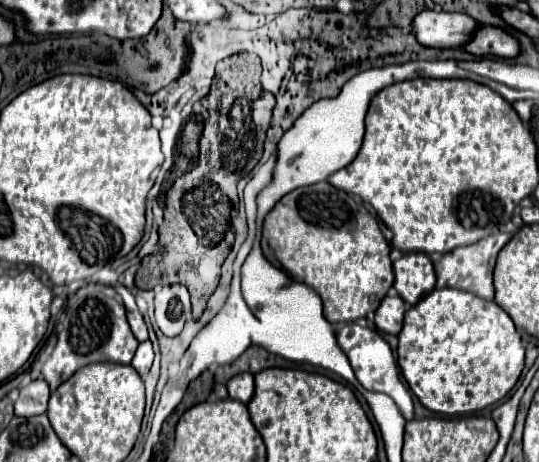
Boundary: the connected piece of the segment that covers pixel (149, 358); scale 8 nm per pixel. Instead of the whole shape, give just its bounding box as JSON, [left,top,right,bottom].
[131,342,153,378]

